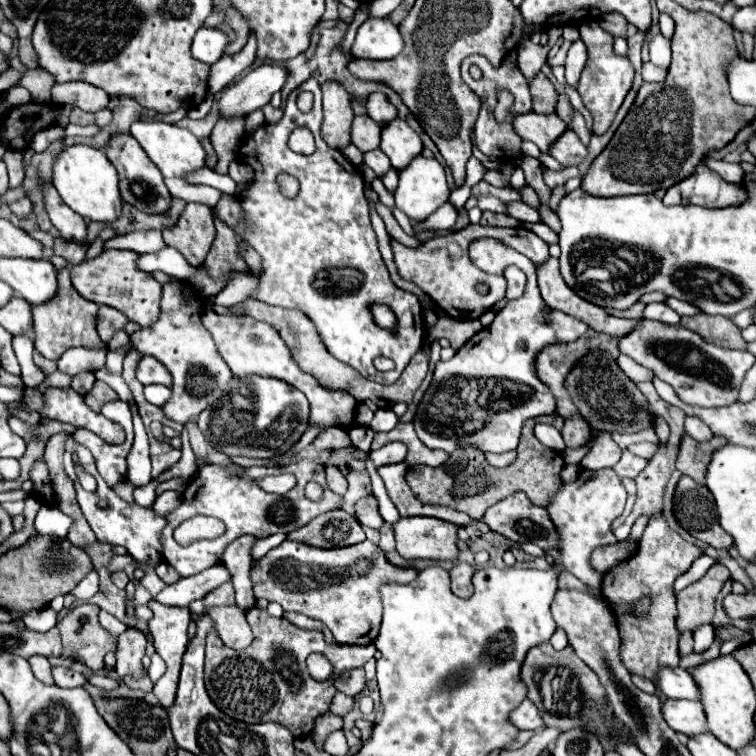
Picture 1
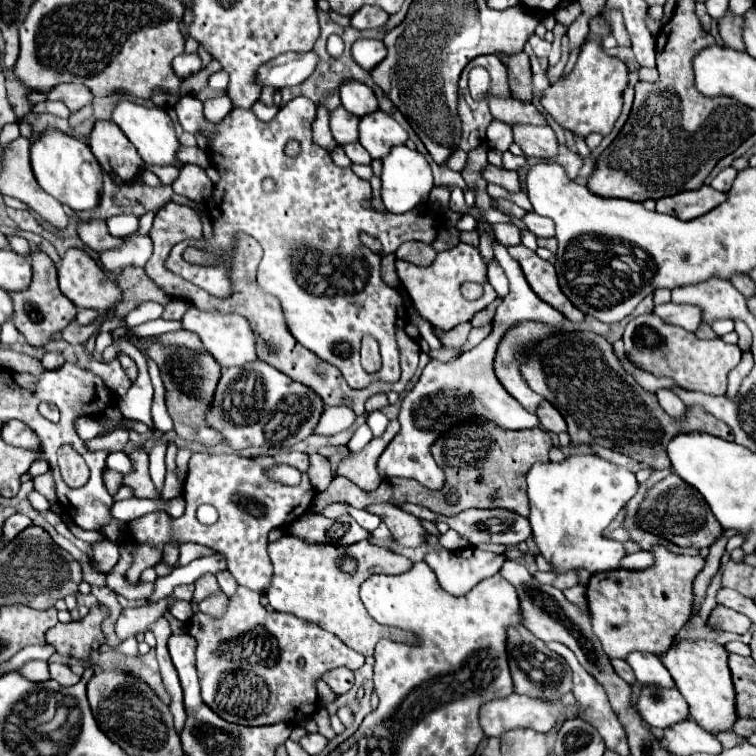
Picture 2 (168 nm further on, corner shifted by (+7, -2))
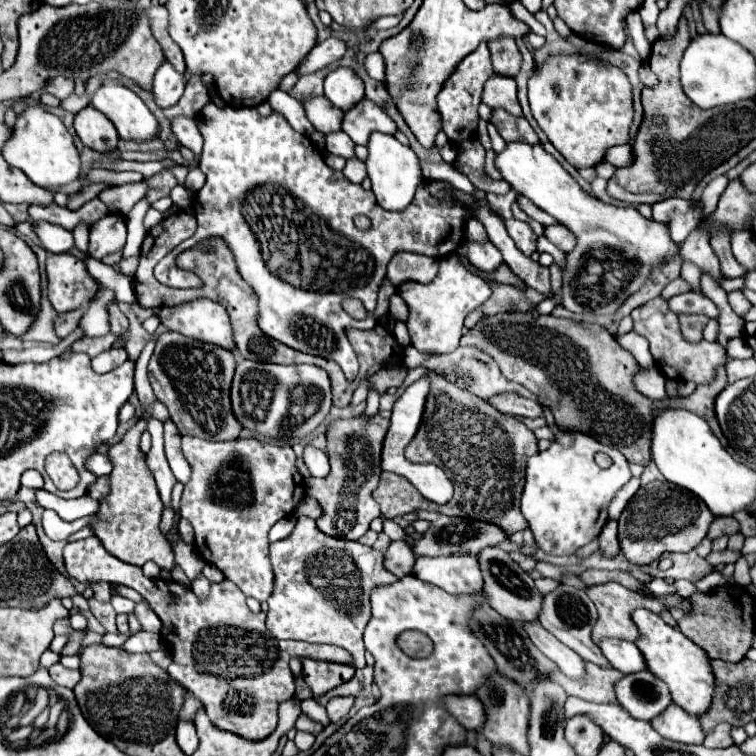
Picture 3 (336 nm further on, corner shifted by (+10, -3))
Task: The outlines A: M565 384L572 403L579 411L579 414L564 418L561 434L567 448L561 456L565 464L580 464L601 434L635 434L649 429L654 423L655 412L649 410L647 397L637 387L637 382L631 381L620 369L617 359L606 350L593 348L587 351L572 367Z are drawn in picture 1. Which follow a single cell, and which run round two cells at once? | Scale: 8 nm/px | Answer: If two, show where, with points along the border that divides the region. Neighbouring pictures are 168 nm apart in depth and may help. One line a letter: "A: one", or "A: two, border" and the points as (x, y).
A: two, border (579, 413), (590, 428), (590, 438), (581, 446), (567, 448)

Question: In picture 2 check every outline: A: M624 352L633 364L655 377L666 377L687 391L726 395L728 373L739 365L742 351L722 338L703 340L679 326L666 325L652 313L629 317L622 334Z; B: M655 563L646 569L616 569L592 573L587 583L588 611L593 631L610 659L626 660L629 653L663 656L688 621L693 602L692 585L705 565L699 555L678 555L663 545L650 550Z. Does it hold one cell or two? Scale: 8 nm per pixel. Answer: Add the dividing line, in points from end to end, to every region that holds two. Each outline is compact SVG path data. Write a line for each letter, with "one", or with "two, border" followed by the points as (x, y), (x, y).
A: one
B: one

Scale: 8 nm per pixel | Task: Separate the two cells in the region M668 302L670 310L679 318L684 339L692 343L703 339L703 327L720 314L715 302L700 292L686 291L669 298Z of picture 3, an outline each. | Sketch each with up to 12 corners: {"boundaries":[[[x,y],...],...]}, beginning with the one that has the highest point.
{"boundaries":[[[686,291],[668,299],[677,314],[718,319],[720,312],[704,293]],[[677,314],[685,340],[703,339],[702,329],[709,318]]]}

